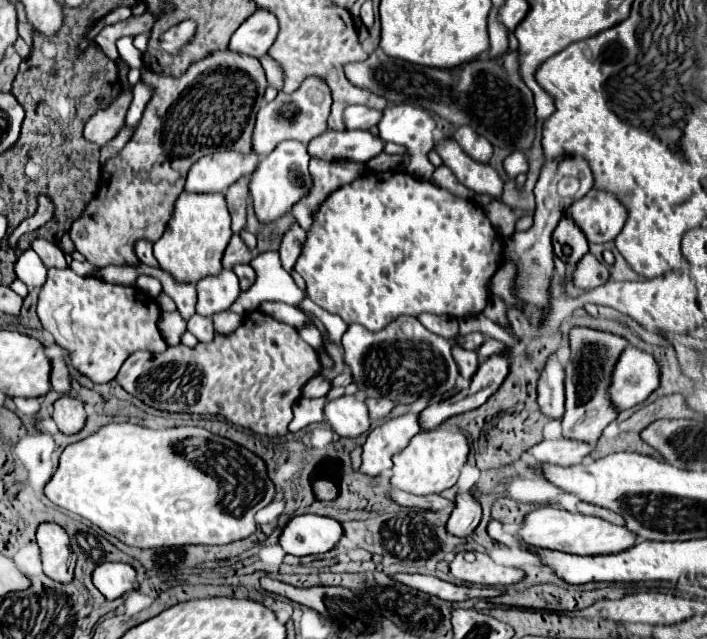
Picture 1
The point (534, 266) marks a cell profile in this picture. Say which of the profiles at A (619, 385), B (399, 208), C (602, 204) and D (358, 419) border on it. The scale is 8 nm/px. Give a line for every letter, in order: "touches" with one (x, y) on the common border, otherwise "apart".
A: apart
B: touches (504, 248)
C: touches (578, 198)
D: apart

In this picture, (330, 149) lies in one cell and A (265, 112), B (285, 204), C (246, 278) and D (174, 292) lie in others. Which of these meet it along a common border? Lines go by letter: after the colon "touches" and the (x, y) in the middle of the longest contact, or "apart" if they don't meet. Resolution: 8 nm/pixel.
A: touches (318, 135)
B: touches (307, 151)
C: apart
D: apart

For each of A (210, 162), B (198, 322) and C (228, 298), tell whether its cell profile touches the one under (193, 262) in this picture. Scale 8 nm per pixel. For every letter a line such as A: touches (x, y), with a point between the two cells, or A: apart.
A: touches (202, 193)
B: apart
C: touches (209, 276)

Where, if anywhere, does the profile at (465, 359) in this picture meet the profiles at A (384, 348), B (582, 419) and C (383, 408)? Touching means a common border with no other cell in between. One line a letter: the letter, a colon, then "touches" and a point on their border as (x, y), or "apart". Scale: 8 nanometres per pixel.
A: touches (454, 359)
B: apart
C: apart

